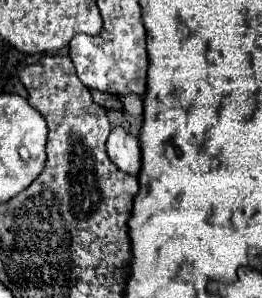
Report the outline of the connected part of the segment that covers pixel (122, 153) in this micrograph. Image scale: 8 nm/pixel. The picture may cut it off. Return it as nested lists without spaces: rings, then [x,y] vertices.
[[[121,126],[111,128],[109,138],[107,138],[107,154],[111,162],[121,168],[127,174],[139,174],[141,168],[141,148],[139,140],[131,136],[127,130]]]

